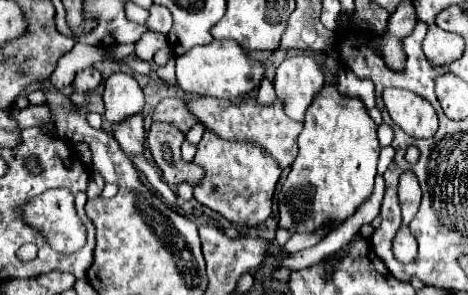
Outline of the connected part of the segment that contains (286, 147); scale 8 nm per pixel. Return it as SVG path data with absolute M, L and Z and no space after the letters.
M248 96L246 102L242 100L238 104L222 102L222 100L214 100L214 98L190 98L188 108L208 130L214 130L214 134L218 134L220 138L246 140L246 142L258 144L268 156L272 156L278 162L278 166L282 170L290 168L298 154L296 138L302 130L302 124L298 124L286 116L284 106L278 98L268 106L260 104L254 96Z

